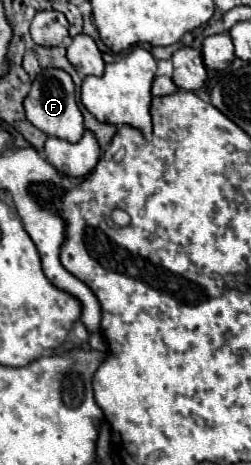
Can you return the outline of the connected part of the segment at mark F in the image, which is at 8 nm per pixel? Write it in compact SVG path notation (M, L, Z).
M50 68L50 70L44 70L42 74L38 74L28 98L24 100L24 110L26 110L26 118L36 128L40 128L46 136L62 138L68 142L78 142L84 134L82 114L74 100L74 82L64 70Z

